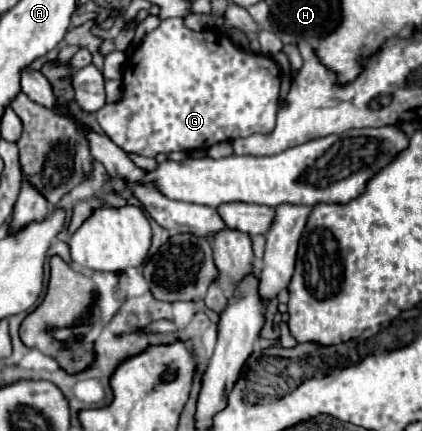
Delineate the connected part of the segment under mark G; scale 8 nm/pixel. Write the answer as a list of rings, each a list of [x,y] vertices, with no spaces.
[[[165,19],[161,21],[161,25],[151,31],[143,43],[135,49],[135,53],[131,53],[123,65],[123,97],[115,103],[105,105],[103,109],[99,109],[95,113],[99,127],[103,129],[103,133],[115,143],[119,145],[125,153],[135,153],[141,157],[157,157],[159,153],[173,153],[173,151],[197,151],[197,149],[209,149],[221,141],[233,141],[235,137],[249,137],[251,133],[269,133],[275,127],[275,115],[279,109],[279,69],[275,65],[275,61],[271,57],[265,55],[255,55],[255,53],[247,53],[243,49],[239,49],[223,31],[219,29],[203,29],[203,31],[191,31],[183,25],[183,19]]]

